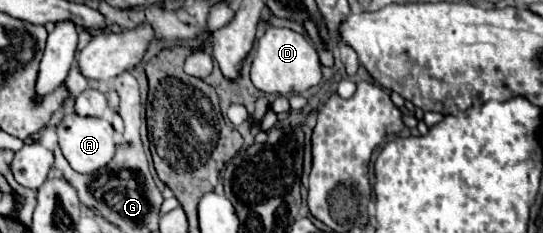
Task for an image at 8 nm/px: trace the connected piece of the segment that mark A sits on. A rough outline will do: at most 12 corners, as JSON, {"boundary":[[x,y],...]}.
{"boundary":[[65,115],[57,137],[79,173],[95,173],[115,153],[101,117]]}

